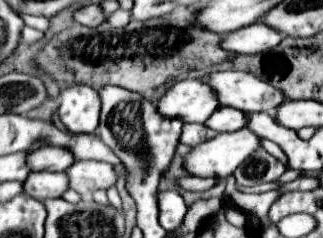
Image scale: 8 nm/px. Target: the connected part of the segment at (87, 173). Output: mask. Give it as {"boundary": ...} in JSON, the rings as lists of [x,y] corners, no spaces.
{"boundary":[[[75,160],[65,170],[65,174],[69,178],[69,188],[79,194],[95,192],[99,188],[107,190],[117,180],[117,172],[113,170],[113,166],[97,160]]]}

